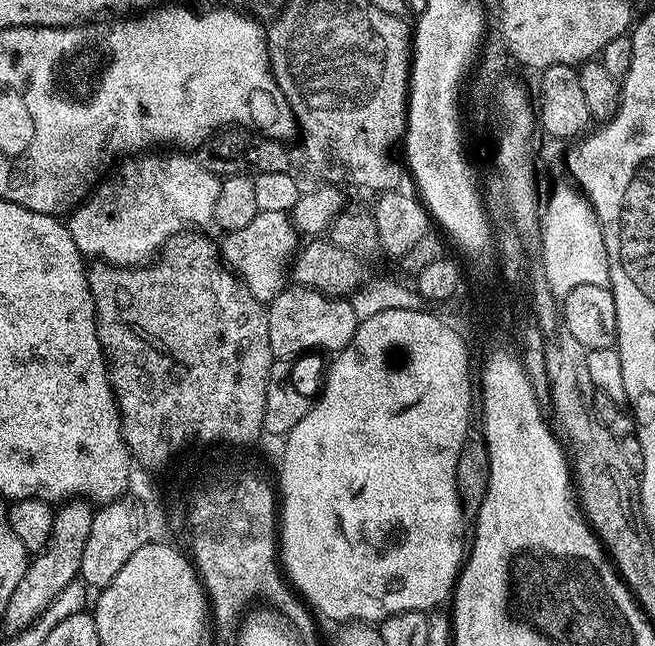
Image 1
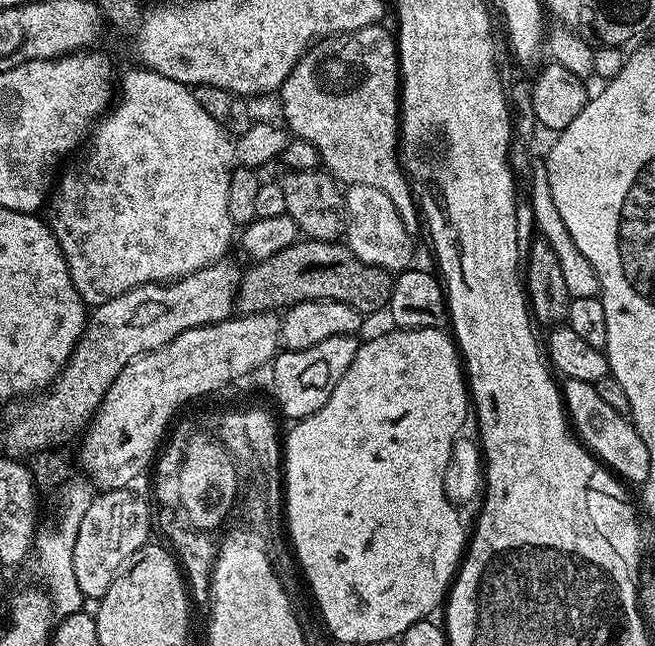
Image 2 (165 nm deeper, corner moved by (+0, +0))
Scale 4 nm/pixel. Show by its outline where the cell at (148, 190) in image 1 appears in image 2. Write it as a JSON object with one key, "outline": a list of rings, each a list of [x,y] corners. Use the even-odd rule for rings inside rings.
{"outline":[[[146,67],[132,68],[124,77],[118,80],[118,99],[108,108],[103,116],[96,121],[86,143],[79,149],[76,161],[69,166],[68,172],[59,173],[54,187],[46,201],[46,223],[49,230],[54,234],[62,254],[66,258],[66,266],[70,270],[70,278],[78,290],[78,294],[84,299],[85,305],[95,306],[102,302],[110,302],[110,298],[118,298],[126,294],[132,288],[143,284],[162,284],[173,280],[181,280],[192,272],[206,267],[207,264],[214,264],[225,255],[228,243],[233,243],[234,225],[230,218],[228,209],[228,179],[236,168],[247,168],[264,164],[268,156],[279,157],[290,141],[287,131],[279,123],[256,124],[253,123],[244,132],[235,136],[223,128],[202,106],[196,101],[196,93],[191,87],[174,78],[166,78],[162,74],[152,72]]]}

